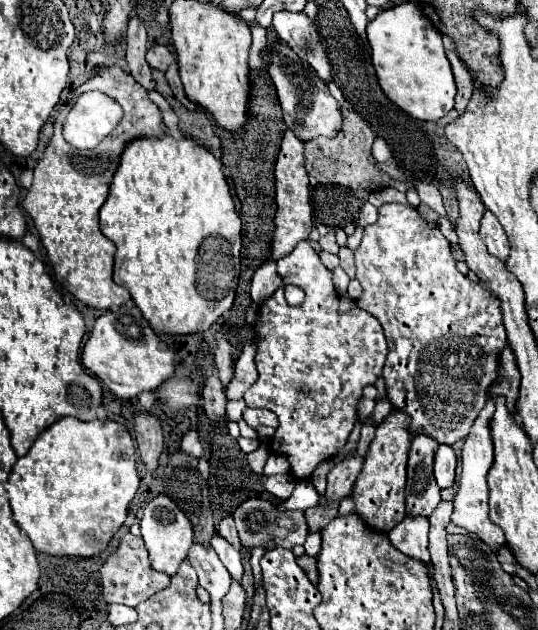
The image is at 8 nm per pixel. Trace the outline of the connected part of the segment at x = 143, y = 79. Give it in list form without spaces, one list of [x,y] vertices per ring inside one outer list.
[[[133,16],[129,20],[125,38],[127,38],[127,54],[125,54],[125,60],[127,60],[127,66],[129,66],[131,76],[143,88],[153,90],[155,88],[155,80],[153,80],[151,70],[149,70],[149,64],[145,60],[145,54],[147,54],[147,48],[149,48],[147,32],[145,32],[143,22],[137,16]]]

